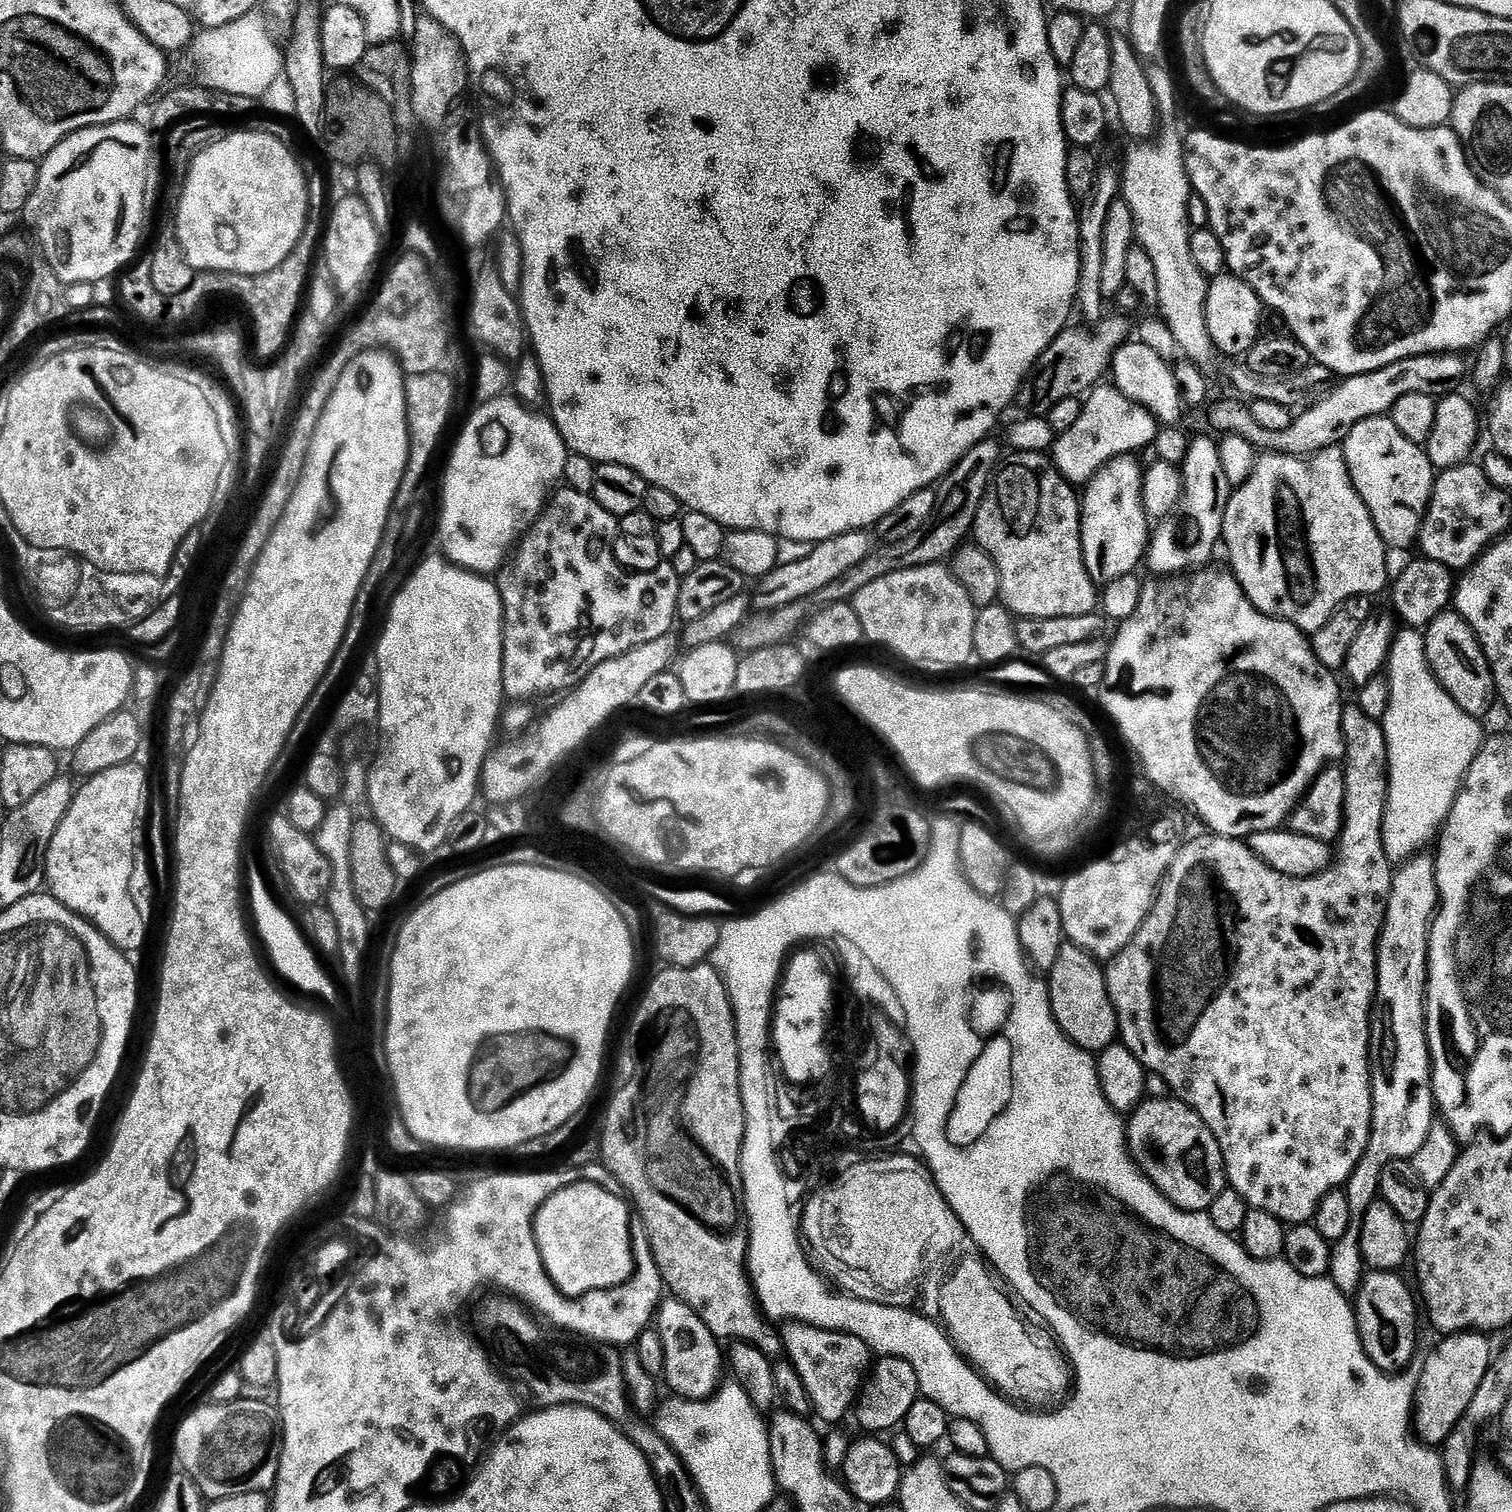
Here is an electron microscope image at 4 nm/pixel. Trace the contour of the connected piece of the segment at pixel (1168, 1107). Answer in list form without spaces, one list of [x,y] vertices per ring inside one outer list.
[[[1175,1098],[1168,1100],[1145,1099],[1127,1117],[1126,1143],[1138,1167],[1144,1175],[1150,1178],[1152,1185],[1162,1193],[1174,1206],[1183,1212],[1207,1212],[1209,1206],[1222,1194],[1222,1190],[1229,1187],[1228,1174],[1224,1171],[1222,1150],[1210,1134],[1206,1122],[1193,1110],[1190,1105],[1182,1103]]]

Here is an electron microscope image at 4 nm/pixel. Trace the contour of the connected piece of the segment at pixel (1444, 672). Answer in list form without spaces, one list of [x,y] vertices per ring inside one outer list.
[[[1449,610],[1434,618],[1423,637],[1428,664],[1446,690],[1446,694],[1450,694],[1450,698],[1454,698],[1454,702],[1458,702],[1458,706],[1462,706],[1466,714],[1484,718],[1491,710],[1492,703],[1497,703],[1498,697],[1492,664],[1486,658],[1484,648],[1480,645],[1480,639],[1474,634],[1474,630],[1461,618],[1459,612]]]

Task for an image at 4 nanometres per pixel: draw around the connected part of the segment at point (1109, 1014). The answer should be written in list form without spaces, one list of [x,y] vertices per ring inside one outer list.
[[[1055,968],[1048,974],[1049,996],[1051,998],[1052,1016],[1072,1043],[1087,1052],[1098,1054],[1111,1045],[1117,1037],[1119,1024],[1112,1000],[1109,998],[1107,975],[1100,970],[1062,970]]]

